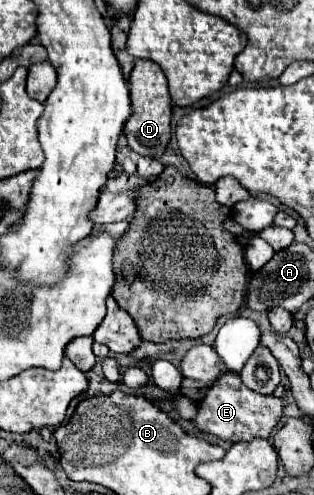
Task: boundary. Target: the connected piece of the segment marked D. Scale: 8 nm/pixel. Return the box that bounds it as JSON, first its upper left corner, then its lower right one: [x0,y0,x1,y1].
[124,60,172,158]

